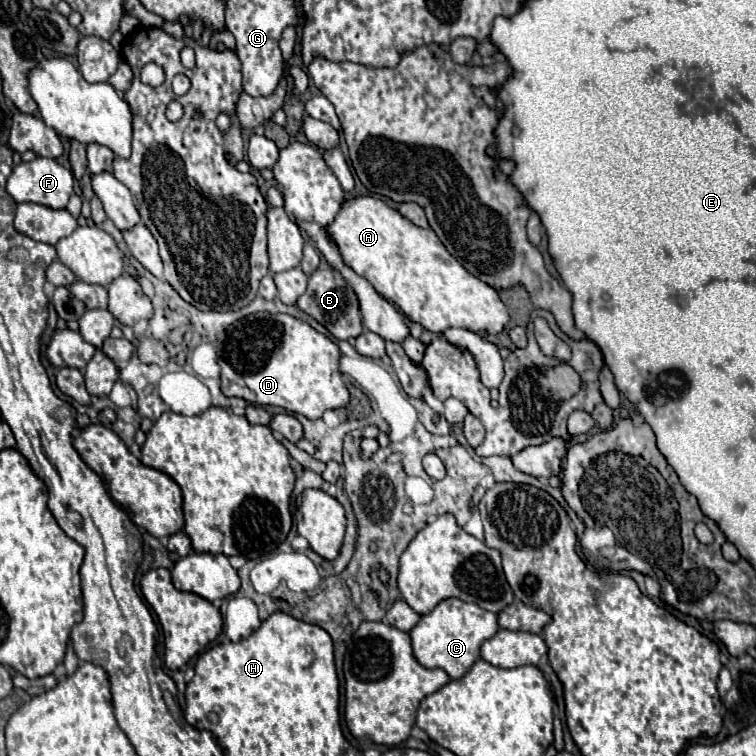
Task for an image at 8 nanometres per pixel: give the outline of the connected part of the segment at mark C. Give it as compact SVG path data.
M447 598L439 602L433 612L421 616L419 624L409 632L413 656L425 668L441 668L449 674L449 678L461 678L473 662L479 658L481 644L491 638L499 630L497 616L489 610L483 610L477 604L463 602L459 598Z

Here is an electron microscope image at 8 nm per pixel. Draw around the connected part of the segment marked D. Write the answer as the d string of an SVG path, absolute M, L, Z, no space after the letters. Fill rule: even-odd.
M257 312L243 320L237 320L227 328L227 338L219 352L221 366L221 392L225 396L243 398L255 406L279 406L293 414L303 414L309 420L317 420L325 410L343 408L349 402L349 392L339 372L339 348L325 334L311 328L307 322L289 314Z

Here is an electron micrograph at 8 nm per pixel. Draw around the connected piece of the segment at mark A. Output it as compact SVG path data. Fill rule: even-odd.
M355 196L347 198L335 216L335 220L327 226L327 234L331 242L337 246L343 262L359 276L371 282L371 286L389 302L399 306L399 310L413 322L419 322L425 330L431 332L443 332L449 326L481 332L487 330L491 334L497 334L505 328L509 322L507 308L499 300L497 290L493 290L489 284L483 284L479 278L471 276L441 244L441 240L435 236L431 228L415 228L411 220L405 216L399 216L399 212L391 206L387 206L383 200L373 196Z

